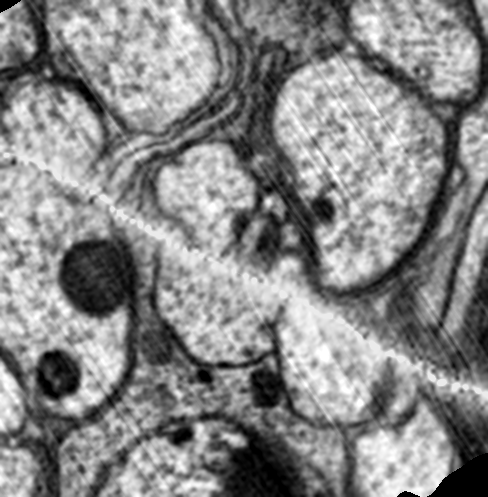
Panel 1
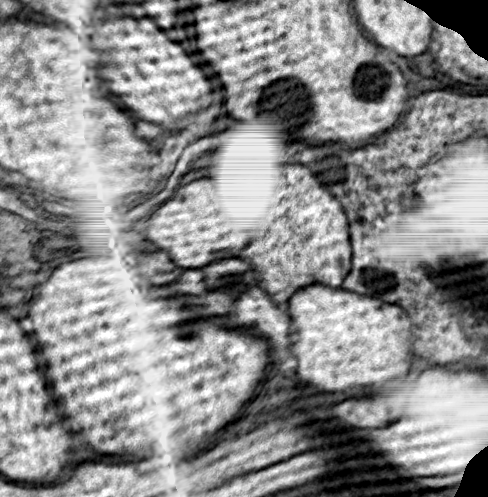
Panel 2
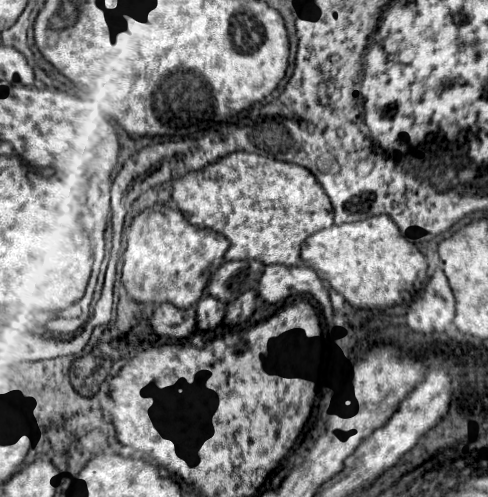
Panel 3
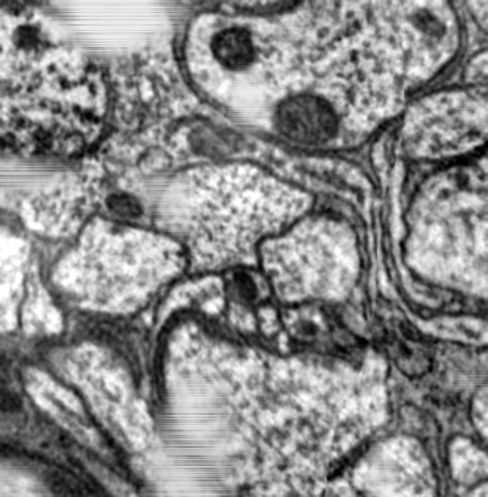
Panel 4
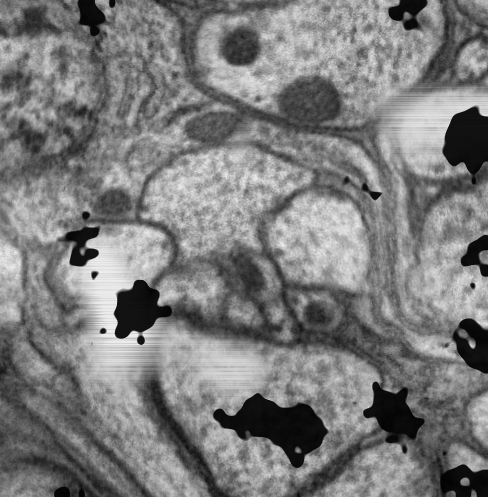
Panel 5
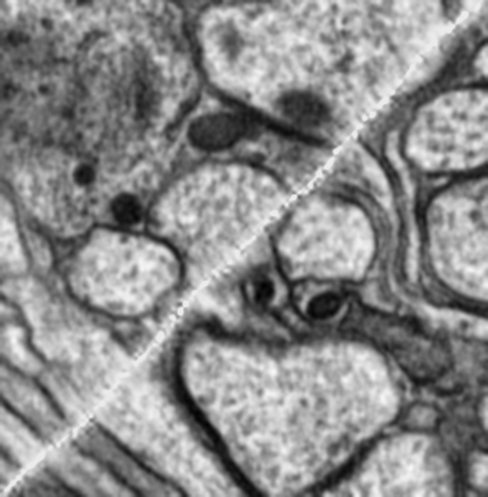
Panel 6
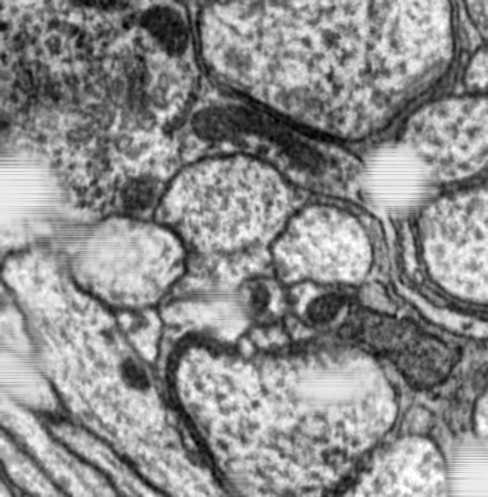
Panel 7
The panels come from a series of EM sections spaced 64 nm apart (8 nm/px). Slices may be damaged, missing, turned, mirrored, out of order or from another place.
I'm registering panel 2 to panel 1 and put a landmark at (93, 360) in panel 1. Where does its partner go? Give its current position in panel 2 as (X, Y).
(355, 112)

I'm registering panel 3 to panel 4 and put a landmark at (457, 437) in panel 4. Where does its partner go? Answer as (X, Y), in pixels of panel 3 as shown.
(39, 465)

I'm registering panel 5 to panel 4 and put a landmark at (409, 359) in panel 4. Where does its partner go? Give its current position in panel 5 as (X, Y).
(400, 374)

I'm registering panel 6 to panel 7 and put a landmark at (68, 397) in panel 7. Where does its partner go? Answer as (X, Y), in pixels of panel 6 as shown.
(60, 403)

